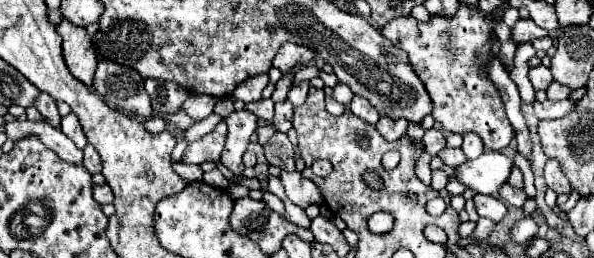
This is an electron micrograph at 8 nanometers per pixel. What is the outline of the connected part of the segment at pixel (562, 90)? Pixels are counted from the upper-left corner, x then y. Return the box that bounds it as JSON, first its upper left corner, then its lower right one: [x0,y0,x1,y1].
[547,82,571,100]

